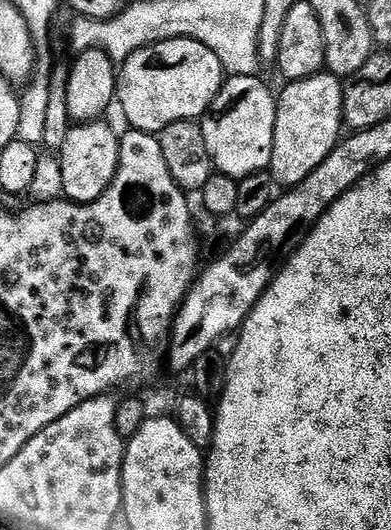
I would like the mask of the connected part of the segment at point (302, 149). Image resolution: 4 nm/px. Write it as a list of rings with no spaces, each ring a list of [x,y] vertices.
[[[325,70],[316,76],[293,80],[283,85],[276,101],[274,150],[270,171],[272,179],[281,189],[287,190],[301,184],[325,158],[333,152],[342,139],[344,115],[344,86],[339,76]]]

